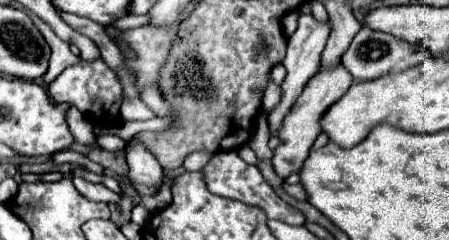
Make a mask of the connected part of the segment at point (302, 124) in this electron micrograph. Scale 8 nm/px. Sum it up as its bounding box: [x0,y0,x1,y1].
[271,63,353,179]

